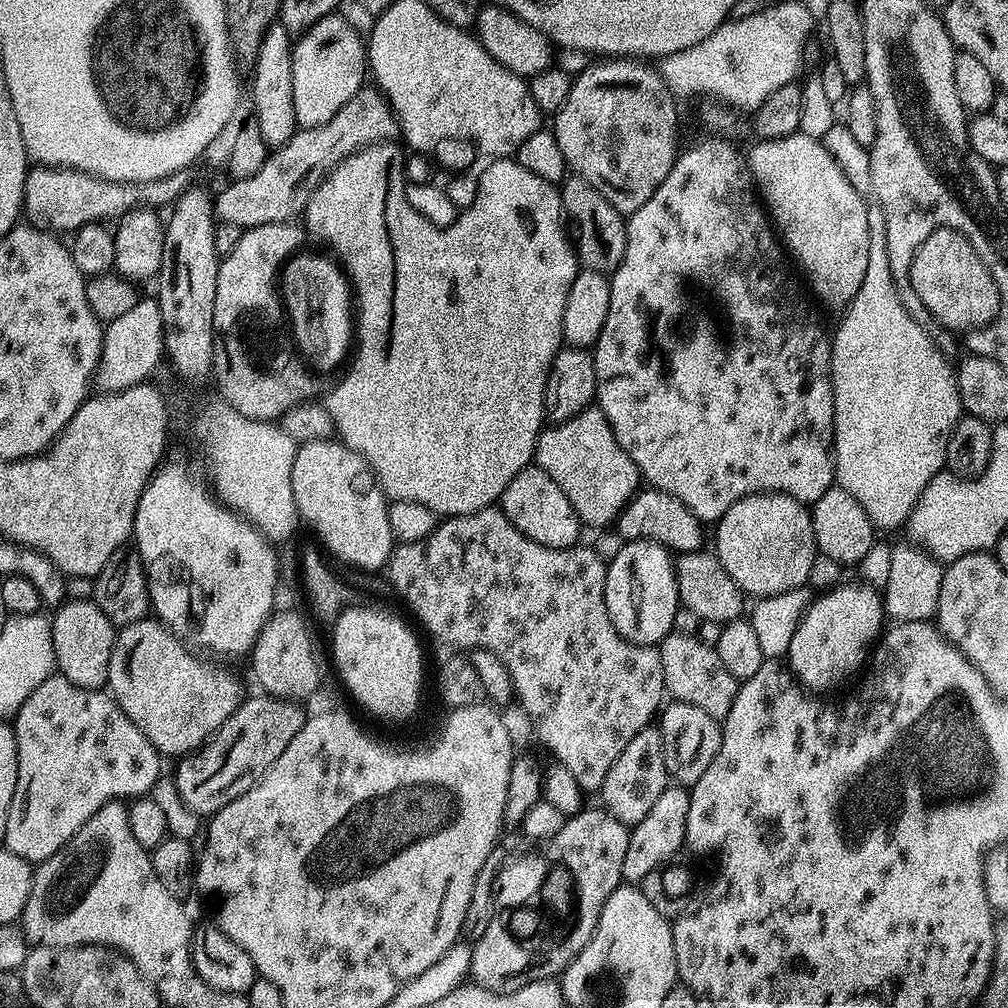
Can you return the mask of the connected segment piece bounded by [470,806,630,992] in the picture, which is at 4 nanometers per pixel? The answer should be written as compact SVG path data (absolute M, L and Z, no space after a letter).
M588 806L581 810L577 816L567 817L562 830L558 830L558 834L554 834L554 838L546 838L545 840L529 843L527 845L529 848L522 849L513 860L512 857L505 859L503 866L500 867L500 876L496 879L492 921L486 930L486 934L482 934L482 938L471 945L471 979L479 984L481 988L491 992L513 992L530 982L559 977L563 973L564 967L580 953L582 946L586 946L590 942L590 938L598 926L598 918L602 914L602 906L606 906L606 898L610 898L610 894L614 894L614 890L621 887L624 880L622 858L626 858L629 831L629 825L618 822L618 818L614 818L603 807L591 808L591 806Z

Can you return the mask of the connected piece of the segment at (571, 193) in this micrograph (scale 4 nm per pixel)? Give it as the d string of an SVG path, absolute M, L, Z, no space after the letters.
M572 174L559 185L560 206L563 215L576 227L574 251L584 268L611 274L622 262L626 250L628 226L625 213L620 212L601 192L594 190L586 178Z

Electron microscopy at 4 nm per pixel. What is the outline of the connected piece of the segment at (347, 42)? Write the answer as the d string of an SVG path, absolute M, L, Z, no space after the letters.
M340 14L314 22L292 45L294 70L294 118L301 128L330 122L350 98L366 84L366 44Z

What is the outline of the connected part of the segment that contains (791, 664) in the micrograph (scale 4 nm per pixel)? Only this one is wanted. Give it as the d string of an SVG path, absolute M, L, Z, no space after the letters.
M844 582L817 595L804 611L794 638L790 638L787 667L809 693L827 693L827 688L838 687L847 676L855 677L865 667L870 649L885 627L881 593L870 584L855 583Z

